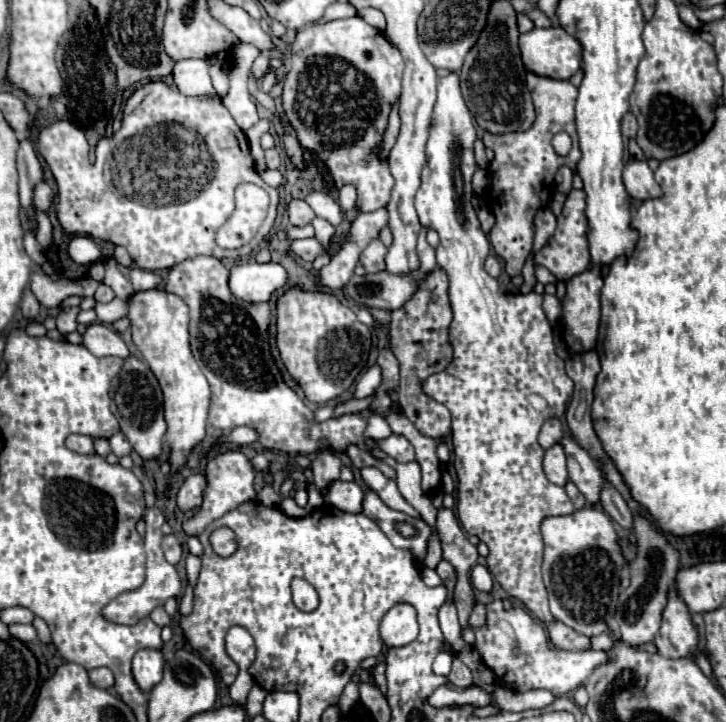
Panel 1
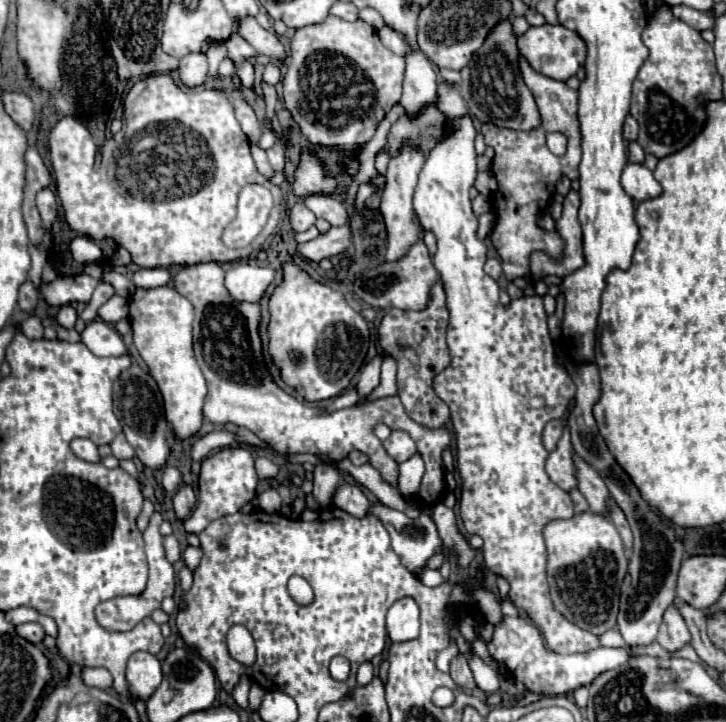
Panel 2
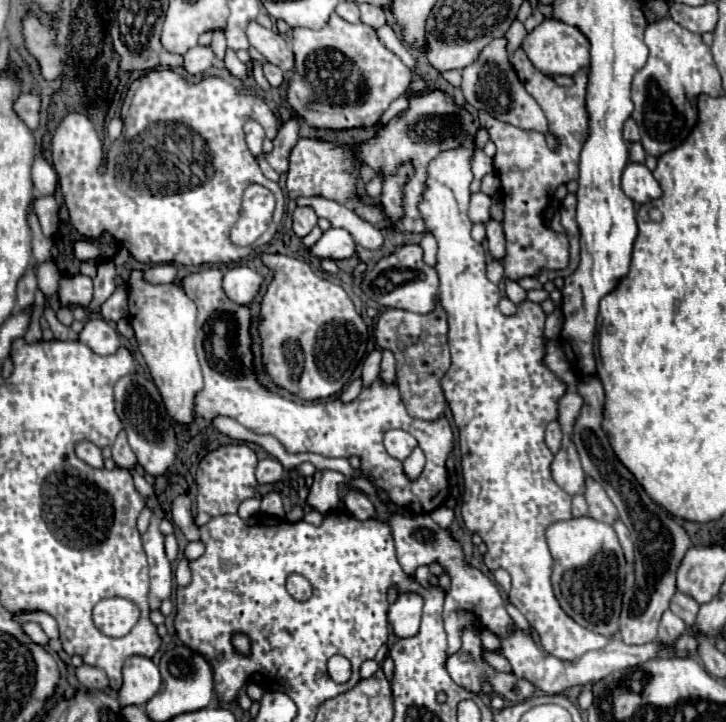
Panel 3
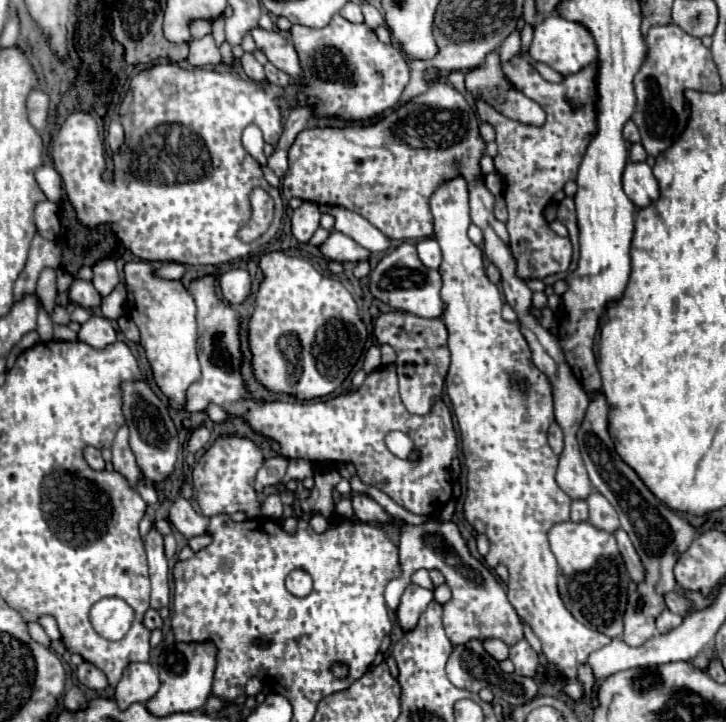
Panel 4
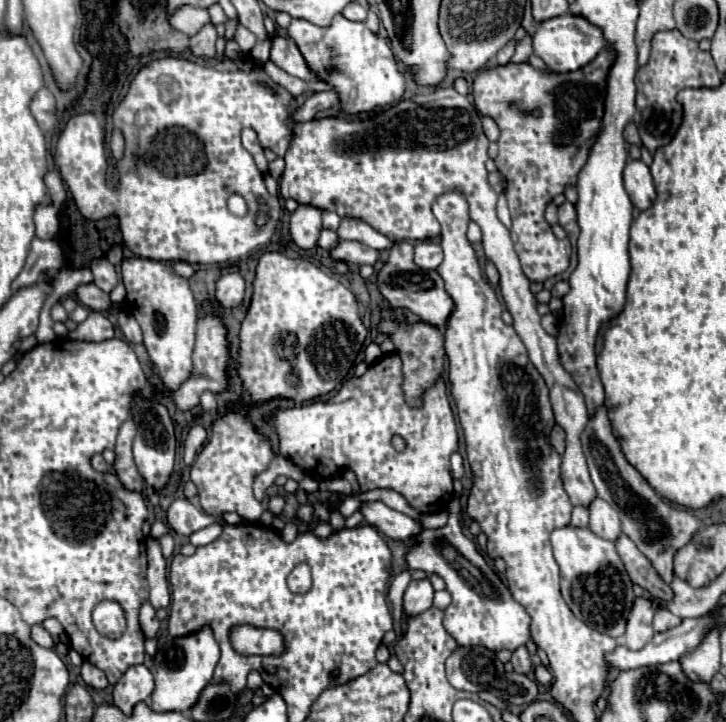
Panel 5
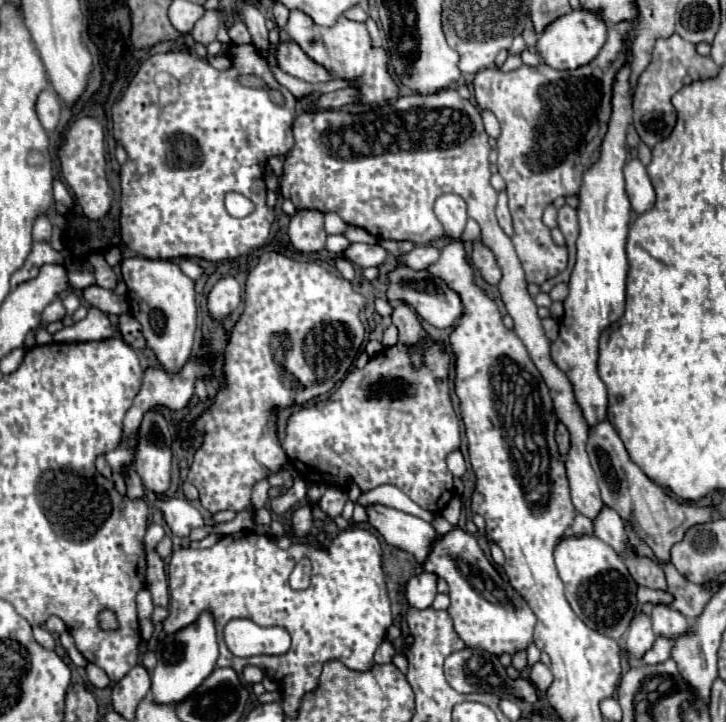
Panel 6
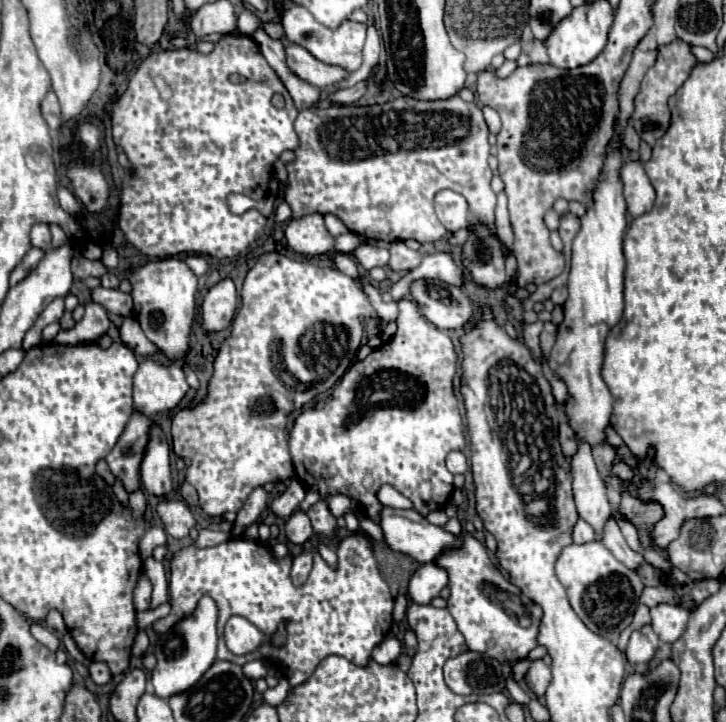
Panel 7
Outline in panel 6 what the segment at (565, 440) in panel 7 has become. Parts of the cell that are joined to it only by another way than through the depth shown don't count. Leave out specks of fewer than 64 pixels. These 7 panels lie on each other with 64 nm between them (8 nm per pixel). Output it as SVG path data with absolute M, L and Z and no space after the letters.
M558 424L558 428L556 428L556 442L558 442L560 454L566 456L570 450L570 434L568 434L568 428L564 424Z

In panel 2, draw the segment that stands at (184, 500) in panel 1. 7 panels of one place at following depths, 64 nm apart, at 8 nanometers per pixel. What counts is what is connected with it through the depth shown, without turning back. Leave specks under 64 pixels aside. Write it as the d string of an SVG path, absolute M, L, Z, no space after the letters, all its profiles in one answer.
M184 484L176 492L176 496L174 496L174 512L176 512L176 518L180 518L180 520L188 518L190 512L192 512L192 508L194 508L194 504L196 504L196 494L194 494L194 490L192 490L190 484Z

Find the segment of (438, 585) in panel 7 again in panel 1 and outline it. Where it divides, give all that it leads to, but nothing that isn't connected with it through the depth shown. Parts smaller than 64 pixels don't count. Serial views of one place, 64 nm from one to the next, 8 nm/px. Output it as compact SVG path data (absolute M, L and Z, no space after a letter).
M402 602L390 608L380 624L382 642L390 648L394 646L406 646L418 636L418 622L416 622L416 610Z

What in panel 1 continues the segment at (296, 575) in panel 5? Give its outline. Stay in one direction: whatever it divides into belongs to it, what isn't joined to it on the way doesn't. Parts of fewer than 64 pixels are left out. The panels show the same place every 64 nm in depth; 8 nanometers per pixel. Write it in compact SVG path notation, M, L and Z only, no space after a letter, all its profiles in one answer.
M294 578L292 580L292 600L304 612L310 612L310 610L314 610L318 606L318 594L302 578Z

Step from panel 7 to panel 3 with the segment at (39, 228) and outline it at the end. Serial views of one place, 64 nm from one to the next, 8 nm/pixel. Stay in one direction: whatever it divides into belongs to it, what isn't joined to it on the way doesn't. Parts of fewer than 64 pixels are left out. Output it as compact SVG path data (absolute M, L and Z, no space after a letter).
M40 196L34 200L34 212L40 220L46 238L52 238L58 230L58 204L54 196Z

